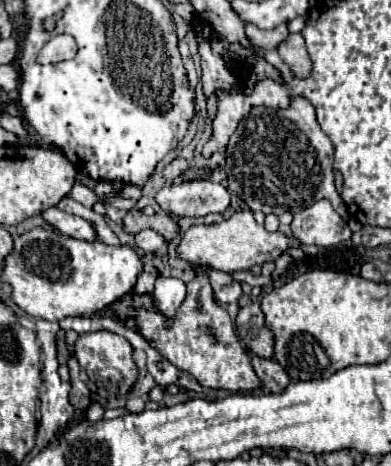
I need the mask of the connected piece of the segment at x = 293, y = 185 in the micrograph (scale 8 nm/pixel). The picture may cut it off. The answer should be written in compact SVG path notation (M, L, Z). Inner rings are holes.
M290 98L286 110L270 110L268 106L254 106L238 130L230 136L226 146L226 174L228 188L236 192L250 210L262 210L264 214L282 214L304 210L314 202L326 198L348 222L348 210L334 186L332 170L334 146L330 138L320 130L314 114L314 106L306 98Z

